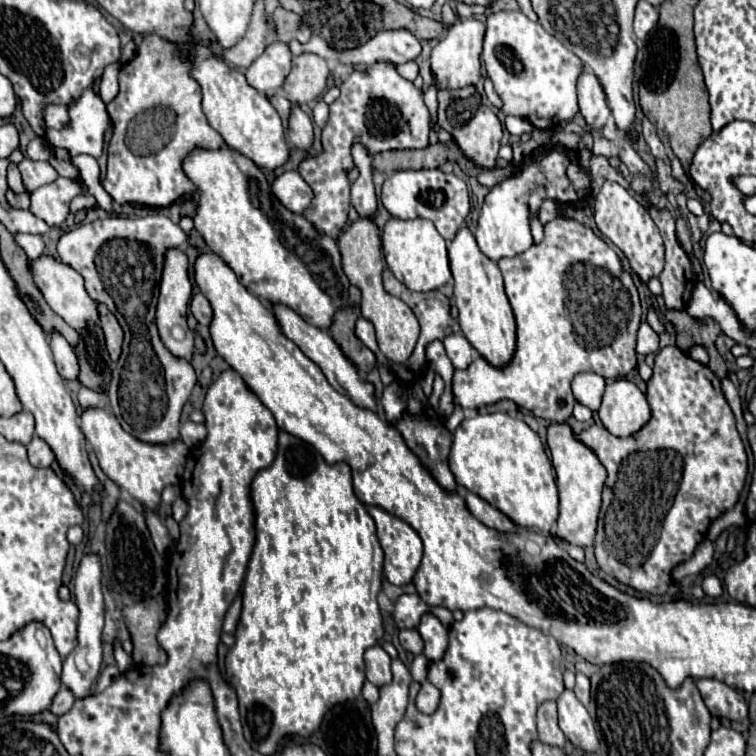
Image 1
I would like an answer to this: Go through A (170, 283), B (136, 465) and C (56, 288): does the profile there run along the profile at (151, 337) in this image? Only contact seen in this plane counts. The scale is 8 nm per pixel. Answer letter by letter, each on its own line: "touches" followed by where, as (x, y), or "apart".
A: touches (157, 304)
B: touches (136, 436)
C: touches (80, 276)

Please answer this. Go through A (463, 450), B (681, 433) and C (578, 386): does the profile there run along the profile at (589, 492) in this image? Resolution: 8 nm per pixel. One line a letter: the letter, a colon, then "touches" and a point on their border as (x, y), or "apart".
A: touches (557, 492)
B: touches (603, 484)
C: apart

